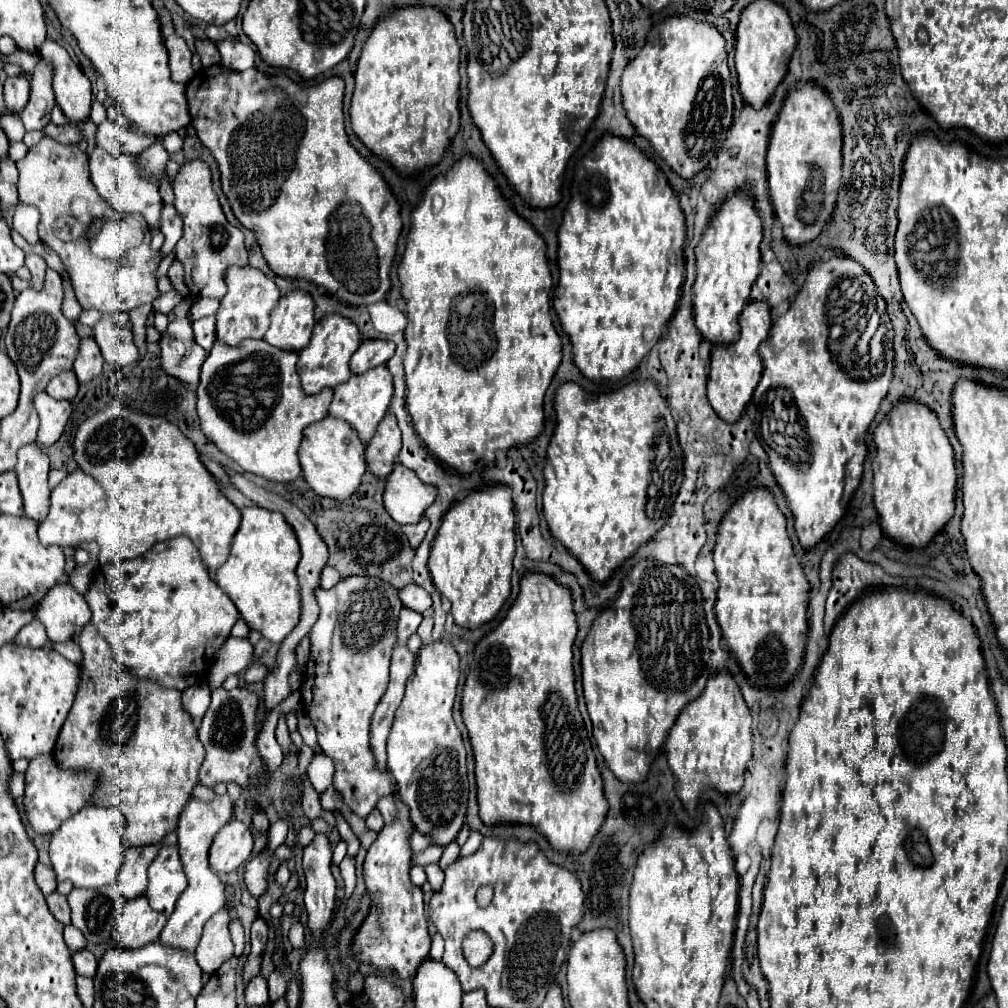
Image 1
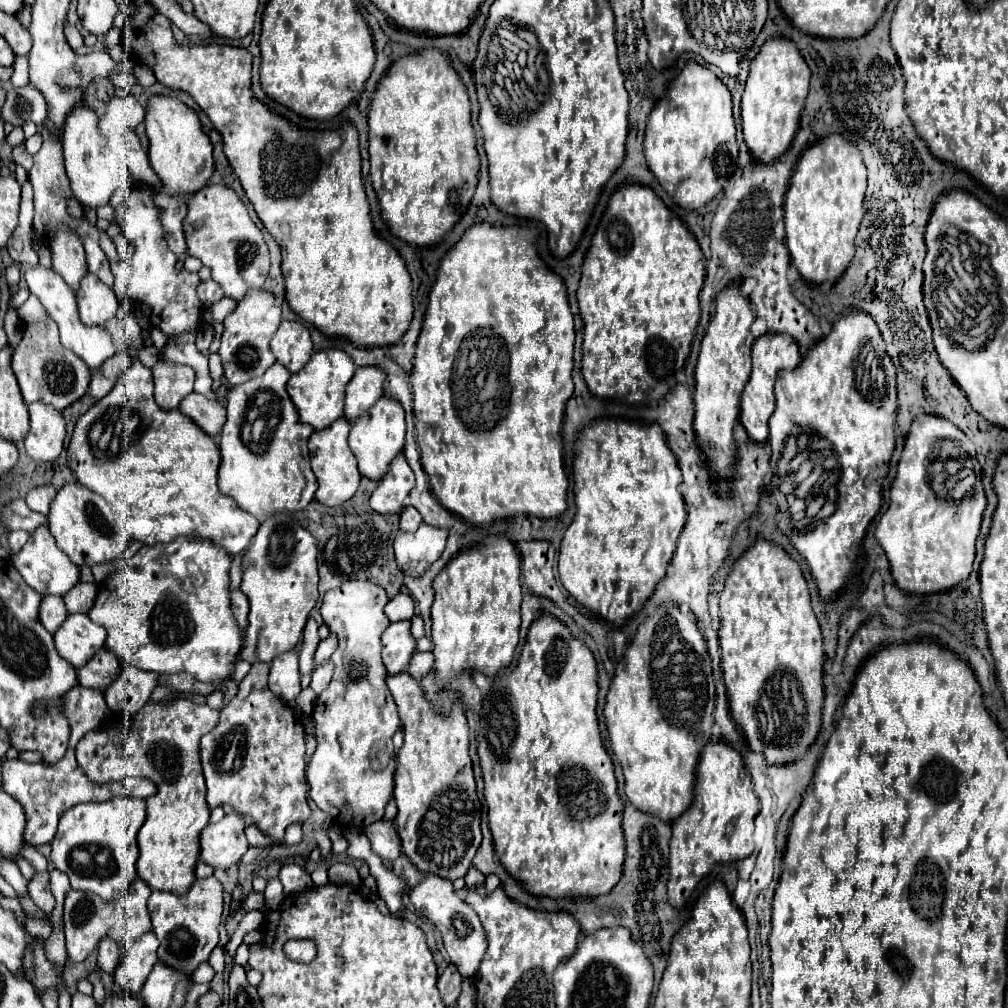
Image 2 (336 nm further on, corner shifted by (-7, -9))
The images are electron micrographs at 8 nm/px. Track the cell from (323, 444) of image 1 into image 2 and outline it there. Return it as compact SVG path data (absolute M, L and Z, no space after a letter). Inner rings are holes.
M338 418L330 428L312 432L308 440L308 450L310 450L310 466L312 472L318 480L318 490L316 490L316 500L326 504L326 506L340 506L346 500L350 500L360 484L360 472L358 472L358 462L352 450L348 448L348 430L350 424L346 418Z

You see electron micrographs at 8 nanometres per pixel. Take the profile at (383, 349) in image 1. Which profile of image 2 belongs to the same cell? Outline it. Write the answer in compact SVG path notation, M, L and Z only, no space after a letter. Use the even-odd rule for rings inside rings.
M364 366L358 368L354 374L354 380L346 386L346 420L354 422L362 412L368 412L376 400L384 394L382 384L384 384L384 372L380 372L374 366Z

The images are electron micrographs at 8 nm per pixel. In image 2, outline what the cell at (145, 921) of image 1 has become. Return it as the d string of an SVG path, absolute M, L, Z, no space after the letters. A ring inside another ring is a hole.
M148 932L134 944L130 944L118 972L116 972L116 984L122 988L128 996L138 996L142 990L142 984L146 982L148 974L152 972L154 964L158 962L158 940L154 932Z

